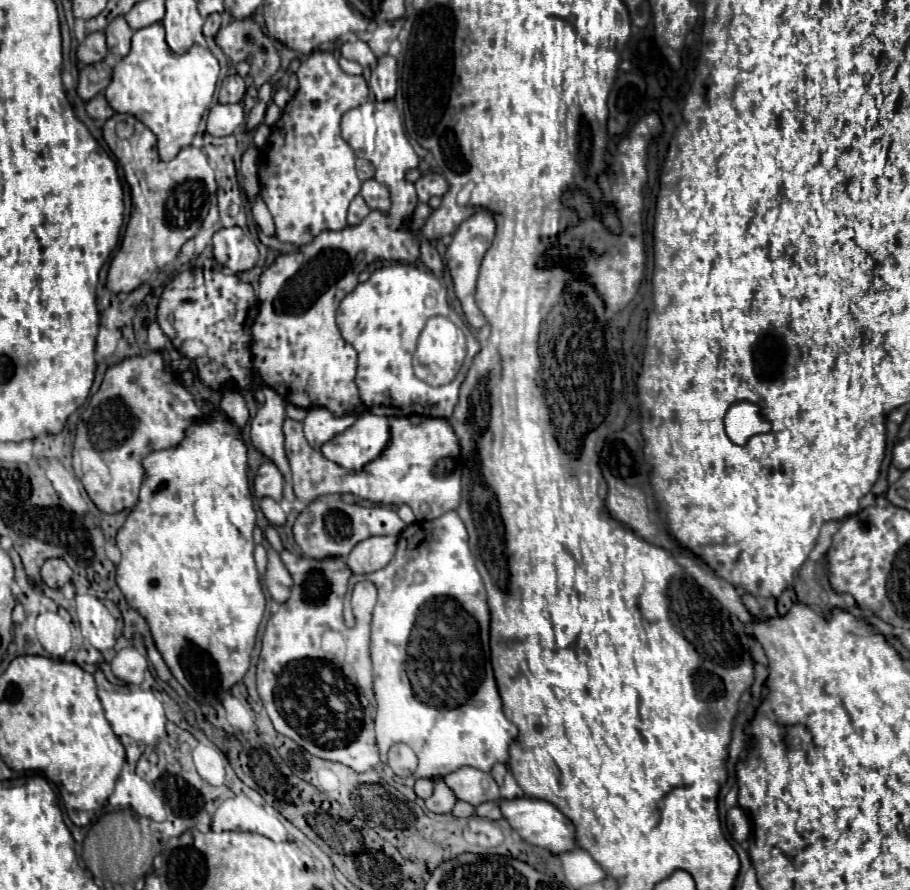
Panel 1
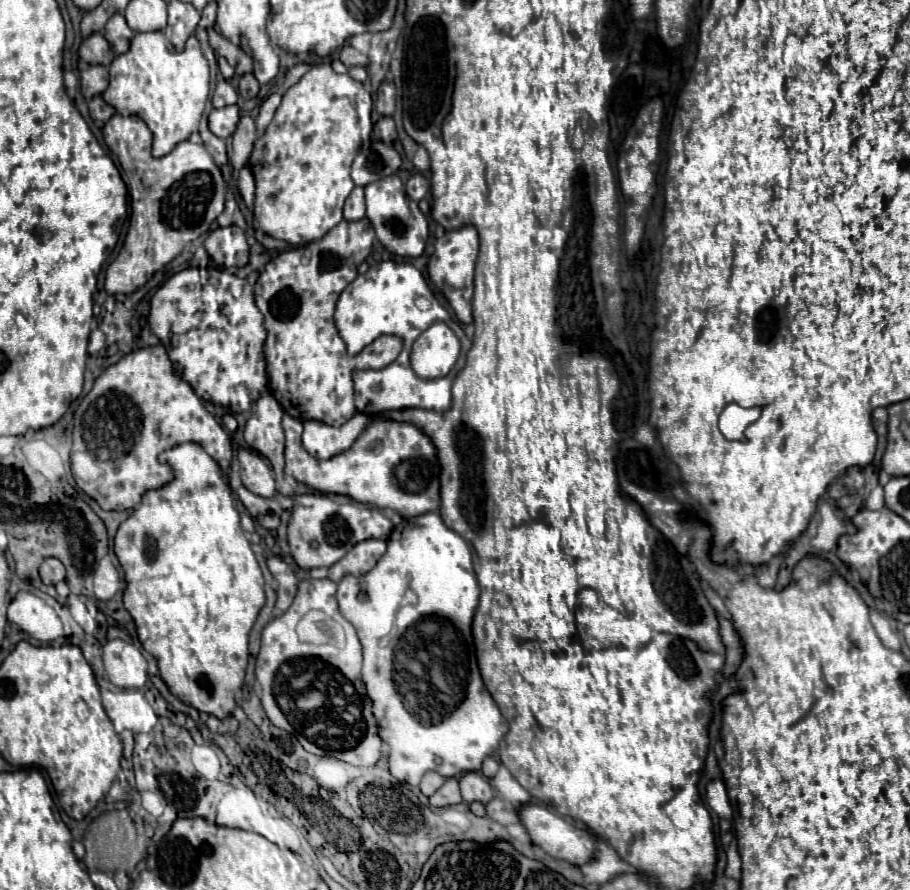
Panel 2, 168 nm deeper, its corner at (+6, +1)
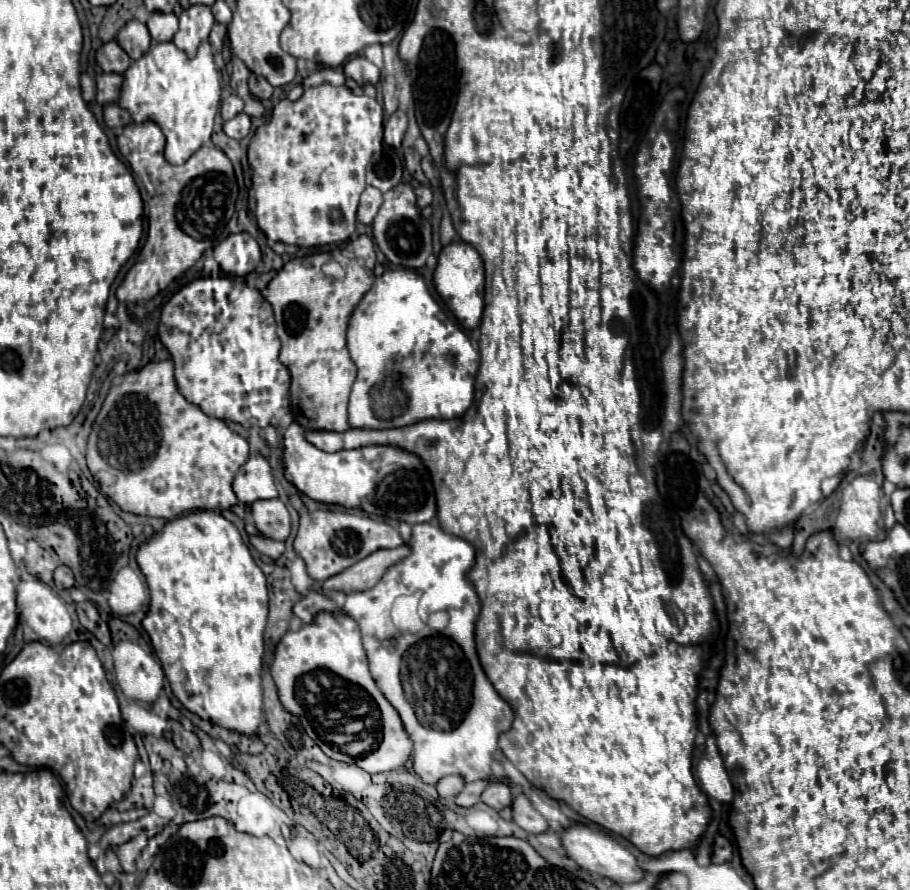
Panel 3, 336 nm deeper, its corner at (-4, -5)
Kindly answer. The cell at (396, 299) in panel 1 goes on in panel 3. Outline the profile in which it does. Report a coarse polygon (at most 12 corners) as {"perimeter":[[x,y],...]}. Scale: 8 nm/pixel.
{"perimeter":[[408,268],[348,322],[352,428],[460,418],[480,354]]}

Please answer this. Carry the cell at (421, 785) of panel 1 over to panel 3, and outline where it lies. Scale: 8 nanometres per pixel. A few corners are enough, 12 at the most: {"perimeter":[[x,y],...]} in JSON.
{"perimeter":[[444,776],[436,784],[440,798],[452,798],[464,788],[460,776]]}

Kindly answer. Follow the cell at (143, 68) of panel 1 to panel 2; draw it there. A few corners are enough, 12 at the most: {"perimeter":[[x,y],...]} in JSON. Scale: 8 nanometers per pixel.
{"perimeter":[[142,32],[110,64],[102,98],[140,116],[166,156],[210,92],[194,36],[182,52]]}

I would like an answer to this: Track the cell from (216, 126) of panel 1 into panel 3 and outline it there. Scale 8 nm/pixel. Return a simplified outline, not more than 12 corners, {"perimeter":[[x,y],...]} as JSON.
{"perimeter":[[240,112],[224,122],[224,134],[234,140],[250,132],[250,116]]}

